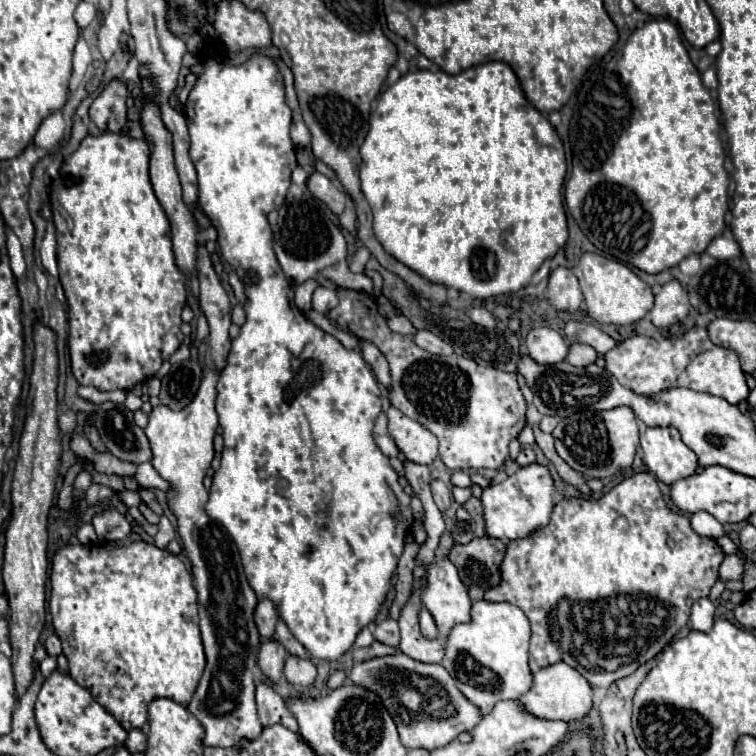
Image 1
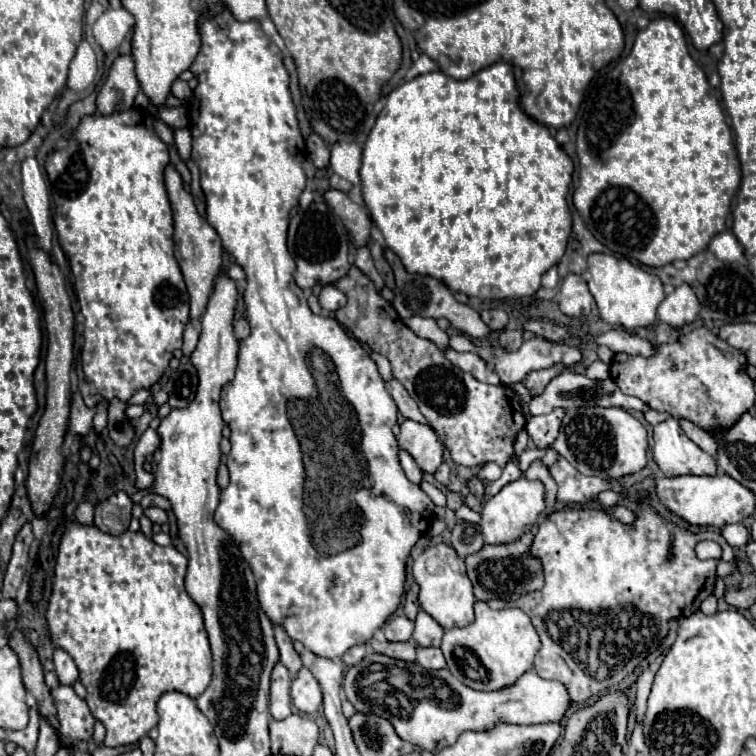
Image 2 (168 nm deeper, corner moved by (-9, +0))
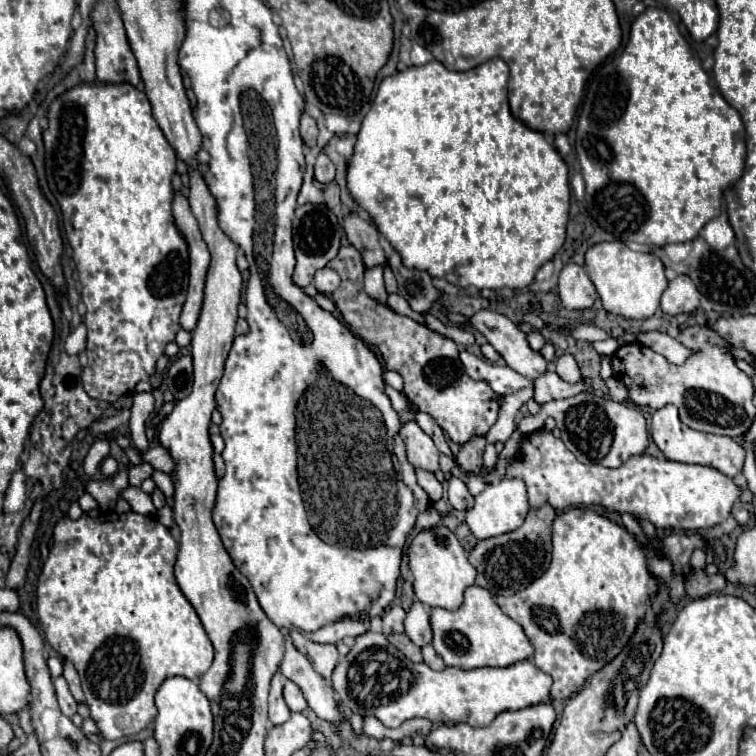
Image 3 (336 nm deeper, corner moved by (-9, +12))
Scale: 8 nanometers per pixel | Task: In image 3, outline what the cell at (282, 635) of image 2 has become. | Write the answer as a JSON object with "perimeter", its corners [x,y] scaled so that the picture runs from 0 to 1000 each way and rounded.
{"perimeter":[[[374,833],[374,844],[377,844],[377,868],[372,873],[372,892],[382,899],[388,899],[403,918],[409,937],[427,952],[435,952],[440,958],[451,958],[448,952],[448,942],[446,942],[446,926],[443,926],[443,915],[440,910],[433,910],[433,905],[427,905],[427,897],[414,886],[409,870],[403,865],[398,865],[388,849],[380,833]]]}

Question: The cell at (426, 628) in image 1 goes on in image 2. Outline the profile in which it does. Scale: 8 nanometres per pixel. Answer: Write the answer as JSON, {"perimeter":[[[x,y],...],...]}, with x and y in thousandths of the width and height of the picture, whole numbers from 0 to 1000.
{"perimeter":[[[554,807],[546,833],[546,852],[565,857],[565,854],[581,854],[586,844],[586,831],[560,807]]]}

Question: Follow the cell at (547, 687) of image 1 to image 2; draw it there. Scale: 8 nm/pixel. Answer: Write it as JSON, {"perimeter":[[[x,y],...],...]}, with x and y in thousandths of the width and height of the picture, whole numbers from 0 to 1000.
{"perimeter":[[[488,862],[480,876],[464,881],[459,886],[459,894],[454,899],[454,913],[459,926],[470,934],[472,942],[480,944],[496,944],[515,952],[525,968],[525,974],[536,981],[544,981],[554,989],[562,989],[567,995],[581,995],[583,989],[591,989],[602,984],[604,974],[618,966],[649,966],[663,955],[671,958],[718,958],[718,955],[742,955],[753,937],[753,921],[742,902],[737,899],[721,899],[710,894],[708,886],[694,889],[676,910],[663,910],[660,915],[634,915],[626,910],[618,910],[610,905],[591,884],[589,886],[562,886],[552,876],[530,876],[499,862]]]}

